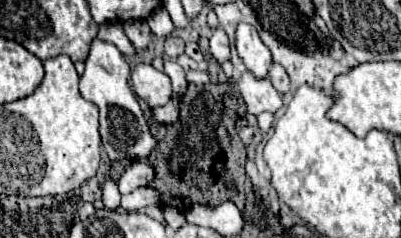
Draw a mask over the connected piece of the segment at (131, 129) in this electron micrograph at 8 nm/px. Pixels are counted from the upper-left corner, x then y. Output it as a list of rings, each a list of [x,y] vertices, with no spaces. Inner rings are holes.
[[[94,38],[86,58],[86,70],[80,76],[80,92],[86,100],[94,102],[100,108],[102,148],[108,152],[110,160],[128,156],[146,158],[156,144],[150,134],[146,116],[142,114],[140,104],[128,86],[128,78],[130,78],[130,66],[124,60],[122,52],[114,44]]]

